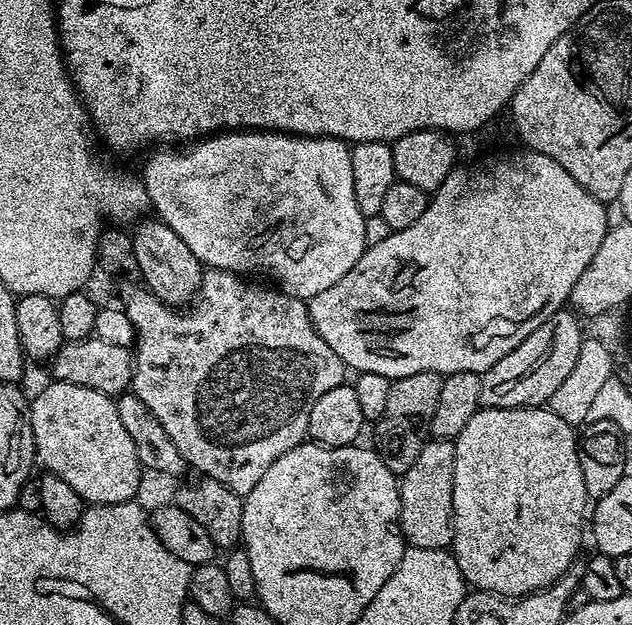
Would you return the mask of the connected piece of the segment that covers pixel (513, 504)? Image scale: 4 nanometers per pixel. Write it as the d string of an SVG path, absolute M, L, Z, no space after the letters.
M483 407L465 424L465 429L453 441L455 444L455 464L453 465L453 513L455 514L455 538L453 554L461 569L464 579L472 588L488 591L494 595L503 595L507 599L517 599L532 595L535 591L545 589L556 583L562 575L572 570L575 558L579 555L579 546L585 535L585 516L589 511L589 498L582 477L582 461L580 459L580 440L575 437L576 428L557 417L555 412L542 407L514 407L513 409L493 409Z

